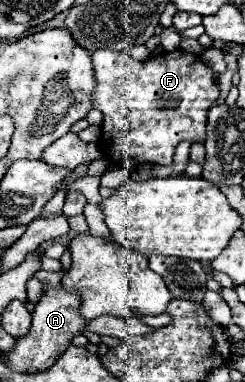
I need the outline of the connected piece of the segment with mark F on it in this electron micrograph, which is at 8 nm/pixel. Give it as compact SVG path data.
M100 49L92 53L96 87L92 91L92 107L102 111L102 137L98 141L100 151L108 157L126 157L134 163L158 163L170 165L174 149L180 141L204 143L206 139L206 115L210 105L220 95L216 73L202 61L202 57L176 49L172 53L152 55L148 61L134 61L126 51Z

